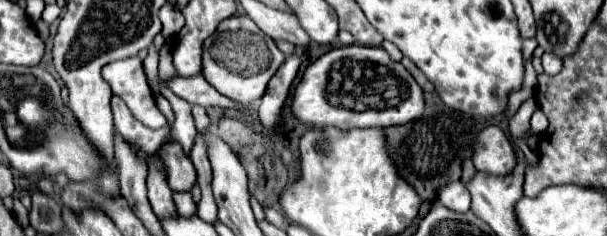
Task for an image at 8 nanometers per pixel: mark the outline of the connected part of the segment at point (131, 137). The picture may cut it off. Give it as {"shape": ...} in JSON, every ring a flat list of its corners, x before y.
{"shape":[[119,97,111,99,111,107,113,107,113,115,115,115,115,129,119,129,119,133,123,133,125,141,135,147,135,151,143,157,149,157,157,151,159,141,163,141,163,137,169,133,169,125,159,129,159,131,151,131,147,129,143,123,139,123,131,111,127,109,127,105,123,105,123,101,119,101]]}

